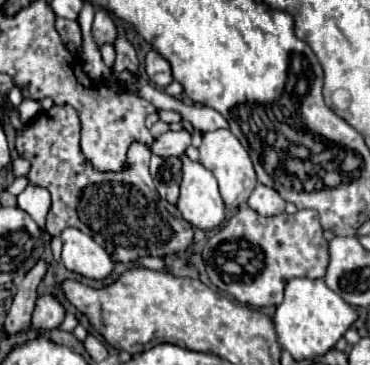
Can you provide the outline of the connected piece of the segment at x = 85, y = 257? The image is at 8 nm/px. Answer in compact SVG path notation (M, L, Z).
M64 228L60 240L62 240L62 264L68 270L94 280L102 280L112 272L114 264L106 254L106 250L84 232L76 228Z

